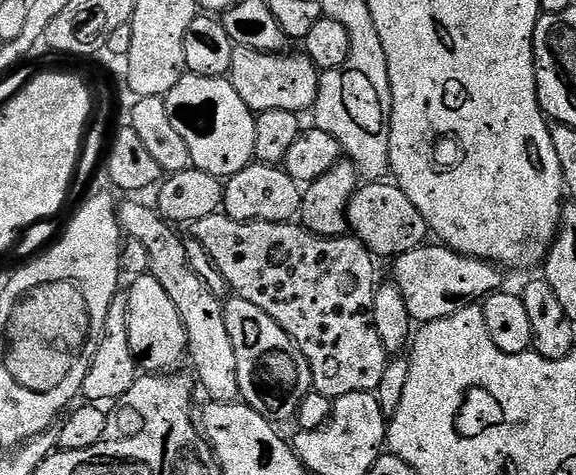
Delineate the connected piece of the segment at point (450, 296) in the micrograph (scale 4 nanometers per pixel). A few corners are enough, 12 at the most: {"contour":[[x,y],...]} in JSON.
{"contour":[[424,246],[394,257],[420,325],[504,287],[490,260]]}

